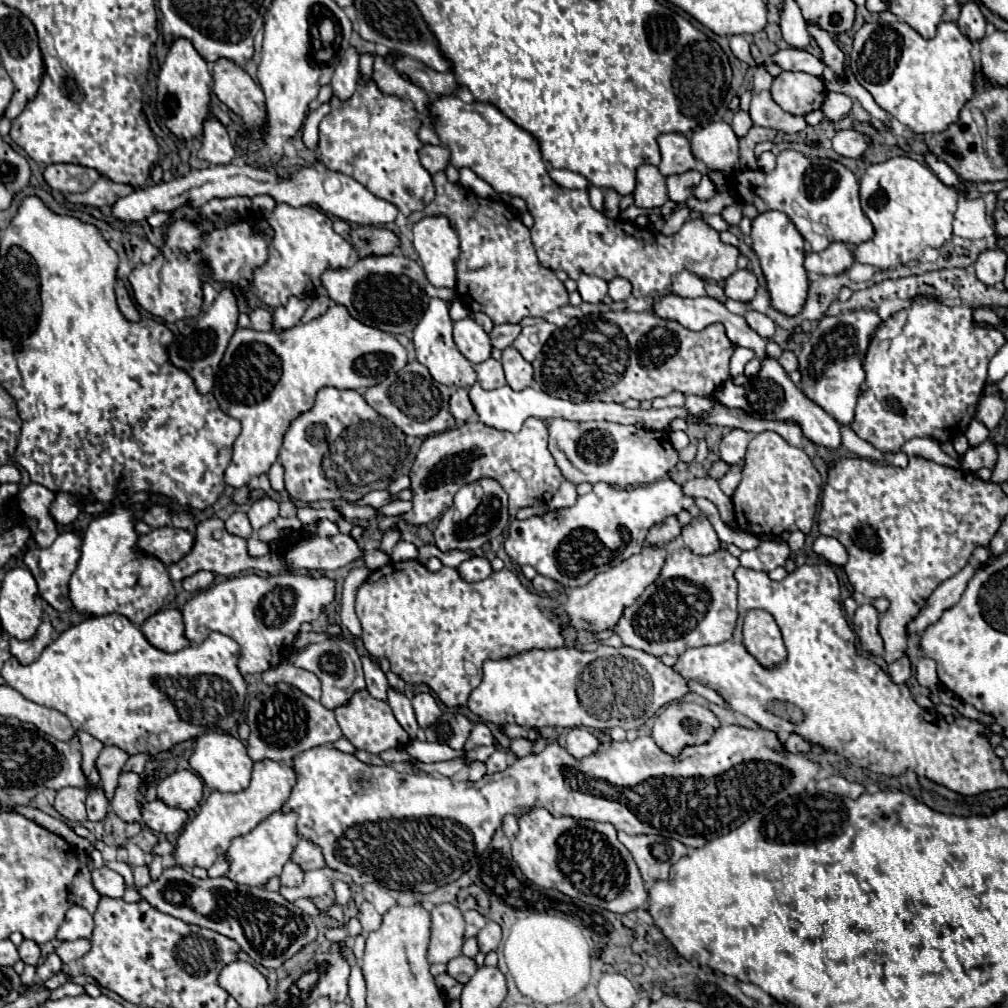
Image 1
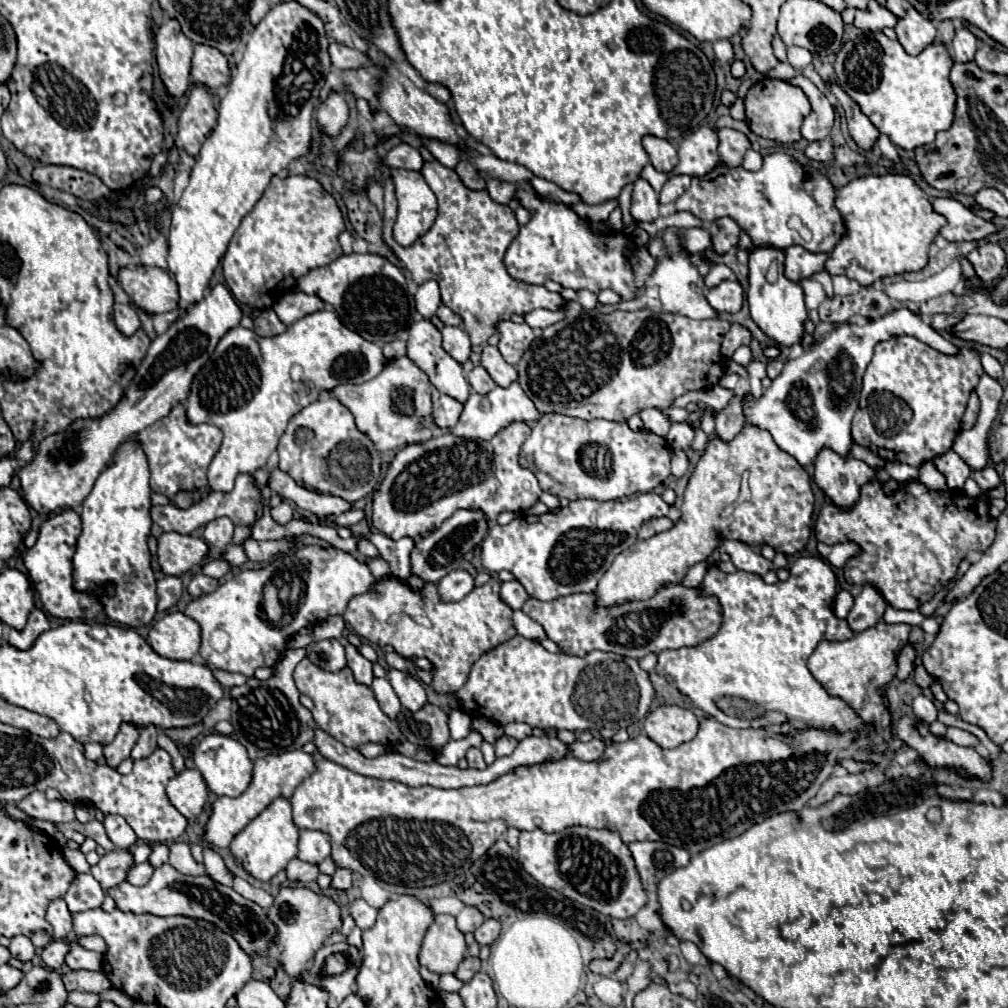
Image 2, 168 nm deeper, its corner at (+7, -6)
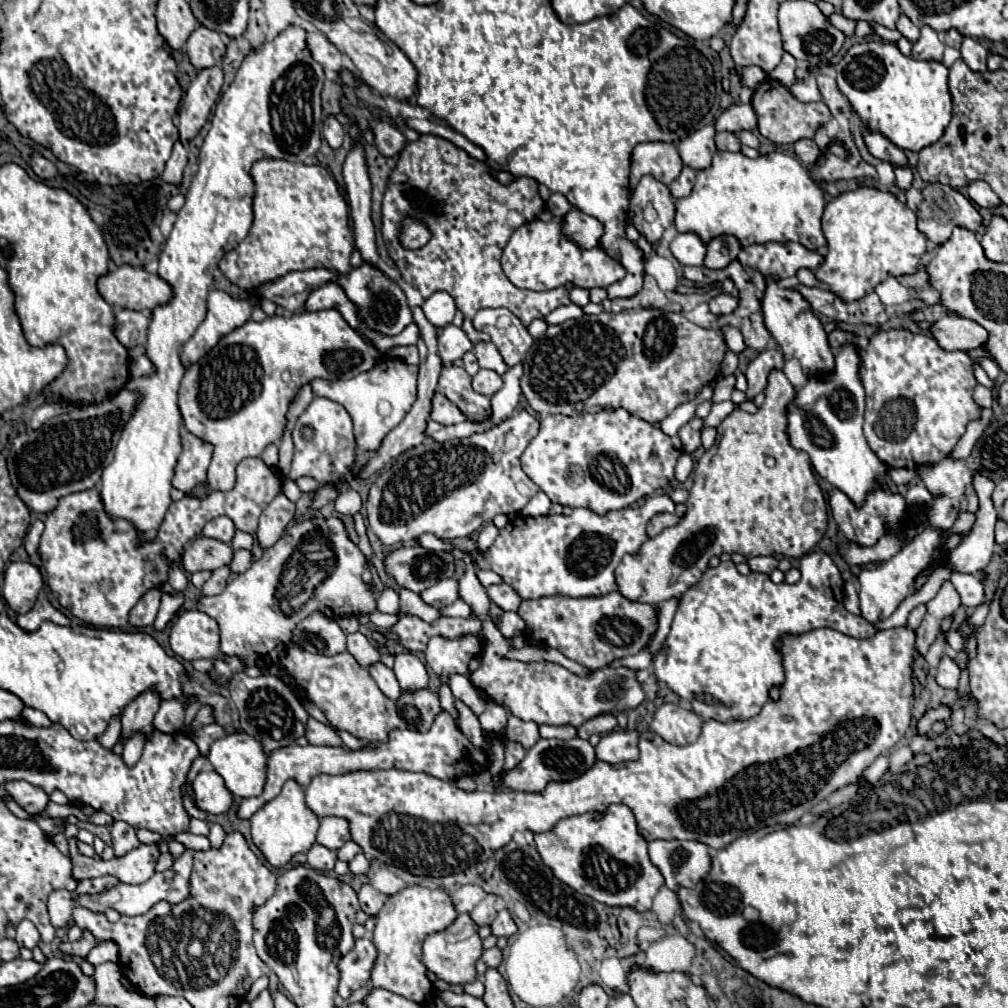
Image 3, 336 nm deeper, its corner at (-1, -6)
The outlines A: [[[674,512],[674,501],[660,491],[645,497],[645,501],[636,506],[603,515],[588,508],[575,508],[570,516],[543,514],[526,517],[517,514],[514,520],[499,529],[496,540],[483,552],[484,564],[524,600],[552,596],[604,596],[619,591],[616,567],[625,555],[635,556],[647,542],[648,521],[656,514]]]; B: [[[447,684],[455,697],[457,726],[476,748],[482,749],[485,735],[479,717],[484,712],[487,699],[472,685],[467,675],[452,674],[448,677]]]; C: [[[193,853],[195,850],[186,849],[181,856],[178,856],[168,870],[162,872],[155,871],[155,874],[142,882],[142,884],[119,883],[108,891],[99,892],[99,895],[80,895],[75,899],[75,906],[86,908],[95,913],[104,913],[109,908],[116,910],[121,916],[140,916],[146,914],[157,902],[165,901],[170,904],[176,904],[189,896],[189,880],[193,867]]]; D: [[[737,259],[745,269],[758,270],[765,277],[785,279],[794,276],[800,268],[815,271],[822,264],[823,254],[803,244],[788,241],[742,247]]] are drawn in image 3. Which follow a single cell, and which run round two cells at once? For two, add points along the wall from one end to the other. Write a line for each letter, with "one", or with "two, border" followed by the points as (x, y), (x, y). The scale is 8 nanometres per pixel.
A: one
B: two, border (455, 699), (463, 701), (478, 717)
C: one
D: one

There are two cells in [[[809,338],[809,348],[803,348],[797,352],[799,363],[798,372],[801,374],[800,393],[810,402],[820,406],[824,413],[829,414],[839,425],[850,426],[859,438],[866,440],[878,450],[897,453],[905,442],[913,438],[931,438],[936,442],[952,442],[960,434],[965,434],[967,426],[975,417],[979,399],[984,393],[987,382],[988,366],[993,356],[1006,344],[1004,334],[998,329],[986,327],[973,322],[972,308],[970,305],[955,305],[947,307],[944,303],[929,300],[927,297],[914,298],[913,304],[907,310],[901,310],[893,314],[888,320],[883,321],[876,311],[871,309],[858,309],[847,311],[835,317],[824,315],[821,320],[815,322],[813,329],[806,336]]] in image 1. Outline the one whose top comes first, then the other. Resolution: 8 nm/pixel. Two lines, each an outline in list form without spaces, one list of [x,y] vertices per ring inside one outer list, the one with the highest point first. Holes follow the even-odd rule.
[[[927,297],[914,298],[913,304],[907,310],[901,310],[893,314],[888,320],[883,321],[876,329],[876,332],[871,338],[866,356],[863,361],[863,368],[865,370],[865,383],[862,384],[859,392],[857,405],[854,412],[854,420],[850,428],[859,436],[859,438],[866,440],[878,450],[885,452],[897,453],[905,442],[913,438],[931,438],[936,442],[952,442],[960,434],[965,434],[967,426],[975,417],[979,399],[984,393],[984,388],[987,382],[988,366],[993,356],[997,354],[998,350],[1006,344],[1004,334],[998,329],[986,327],[973,322],[972,308],[970,305],[955,305],[947,307],[944,303],[934,300],[929,300]]]
[[[871,309],[847,311],[835,317],[824,315],[815,322],[806,336],[809,348],[797,352],[798,372],[801,374],[800,393],[810,402],[820,406],[839,425],[851,426],[859,392],[865,383],[863,361],[871,338],[883,320]]]

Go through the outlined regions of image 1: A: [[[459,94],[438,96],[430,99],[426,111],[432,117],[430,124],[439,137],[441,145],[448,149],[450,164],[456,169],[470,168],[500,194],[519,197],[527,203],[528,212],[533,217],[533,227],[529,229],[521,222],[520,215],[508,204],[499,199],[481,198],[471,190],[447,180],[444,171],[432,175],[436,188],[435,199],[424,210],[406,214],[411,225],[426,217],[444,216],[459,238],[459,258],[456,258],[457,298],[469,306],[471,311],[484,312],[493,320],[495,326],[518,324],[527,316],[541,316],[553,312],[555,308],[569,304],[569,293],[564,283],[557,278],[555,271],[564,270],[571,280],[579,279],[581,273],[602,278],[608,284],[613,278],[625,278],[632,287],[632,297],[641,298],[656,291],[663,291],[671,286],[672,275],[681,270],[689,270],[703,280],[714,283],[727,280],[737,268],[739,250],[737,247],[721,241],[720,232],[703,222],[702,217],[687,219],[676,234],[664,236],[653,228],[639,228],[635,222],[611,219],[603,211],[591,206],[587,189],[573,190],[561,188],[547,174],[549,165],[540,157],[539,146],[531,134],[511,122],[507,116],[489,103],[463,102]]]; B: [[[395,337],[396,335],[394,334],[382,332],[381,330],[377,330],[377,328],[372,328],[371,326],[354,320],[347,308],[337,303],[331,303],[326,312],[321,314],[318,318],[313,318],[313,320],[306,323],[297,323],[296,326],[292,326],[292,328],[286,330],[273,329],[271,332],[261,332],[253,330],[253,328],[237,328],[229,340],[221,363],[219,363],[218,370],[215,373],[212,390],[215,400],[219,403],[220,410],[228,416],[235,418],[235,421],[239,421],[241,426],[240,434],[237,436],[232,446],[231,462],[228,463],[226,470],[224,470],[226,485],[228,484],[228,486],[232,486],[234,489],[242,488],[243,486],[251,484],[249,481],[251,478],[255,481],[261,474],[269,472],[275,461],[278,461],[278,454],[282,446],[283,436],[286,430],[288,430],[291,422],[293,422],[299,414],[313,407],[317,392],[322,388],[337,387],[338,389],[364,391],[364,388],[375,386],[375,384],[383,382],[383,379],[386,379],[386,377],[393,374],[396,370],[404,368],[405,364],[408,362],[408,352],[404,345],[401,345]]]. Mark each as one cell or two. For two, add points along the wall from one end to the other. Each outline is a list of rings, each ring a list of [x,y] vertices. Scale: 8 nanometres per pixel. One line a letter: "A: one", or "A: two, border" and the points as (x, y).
A: two, border (530, 229), (530, 240), (538, 263), (554, 271)
B: one

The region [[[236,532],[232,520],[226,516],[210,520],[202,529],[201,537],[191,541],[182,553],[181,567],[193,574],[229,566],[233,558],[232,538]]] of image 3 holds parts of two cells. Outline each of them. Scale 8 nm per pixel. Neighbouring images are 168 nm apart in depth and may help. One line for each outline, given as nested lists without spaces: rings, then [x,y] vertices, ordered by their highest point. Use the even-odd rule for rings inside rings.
[[[219,516],[205,524],[201,536],[220,540],[220,542],[225,542],[225,544],[231,544],[236,532],[236,528],[230,518]]]
[[[201,536],[187,545],[181,556],[181,567],[190,574],[198,571],[213,571],[222,566],[229,566],[232,558],[231,544]]]

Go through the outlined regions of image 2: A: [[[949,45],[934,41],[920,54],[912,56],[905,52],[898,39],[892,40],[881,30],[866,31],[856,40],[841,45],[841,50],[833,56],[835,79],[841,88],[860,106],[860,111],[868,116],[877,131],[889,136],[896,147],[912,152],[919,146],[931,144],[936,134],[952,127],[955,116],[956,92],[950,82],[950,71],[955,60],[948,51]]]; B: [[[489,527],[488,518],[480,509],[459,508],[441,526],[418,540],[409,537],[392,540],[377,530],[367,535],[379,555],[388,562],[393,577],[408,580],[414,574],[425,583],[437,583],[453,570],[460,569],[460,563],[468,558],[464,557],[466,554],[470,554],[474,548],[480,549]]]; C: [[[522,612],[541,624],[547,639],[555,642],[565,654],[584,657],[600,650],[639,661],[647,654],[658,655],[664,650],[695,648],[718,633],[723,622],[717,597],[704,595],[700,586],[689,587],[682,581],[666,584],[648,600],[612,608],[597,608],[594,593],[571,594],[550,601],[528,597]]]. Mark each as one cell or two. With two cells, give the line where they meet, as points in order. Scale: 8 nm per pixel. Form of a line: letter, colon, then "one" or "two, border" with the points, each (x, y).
A: one
B: two, border (416, 540), (408, 556), (412, 574)
C: one

